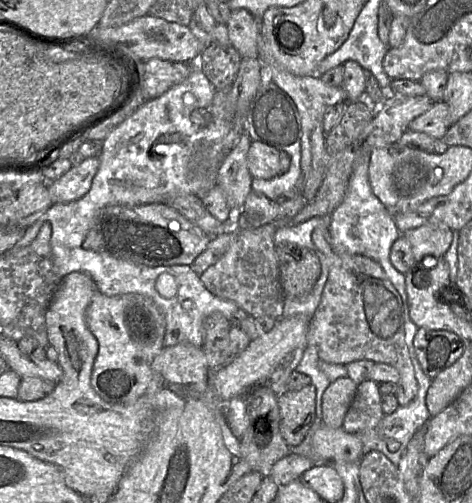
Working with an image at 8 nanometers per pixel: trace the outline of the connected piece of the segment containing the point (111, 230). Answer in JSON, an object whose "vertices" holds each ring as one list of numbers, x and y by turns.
{"vertices":[[153,203,105,207,100,211,94,227,88,232,83,247,148,267,173,265,191,267,210,241,211,236,177,210,166,203]]}

